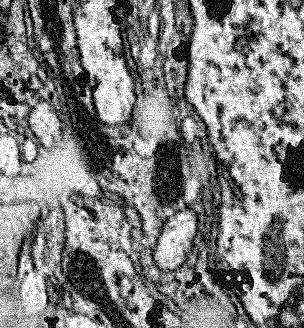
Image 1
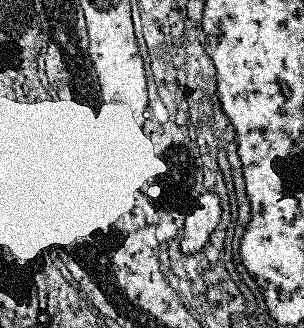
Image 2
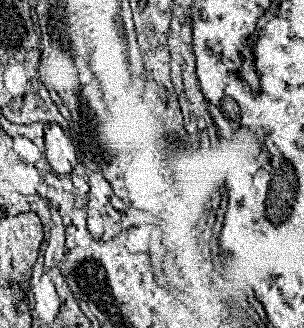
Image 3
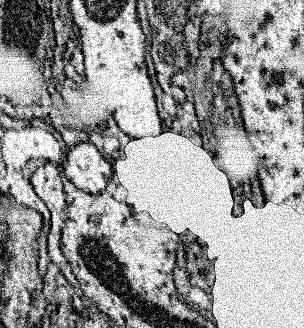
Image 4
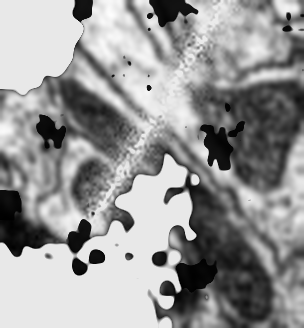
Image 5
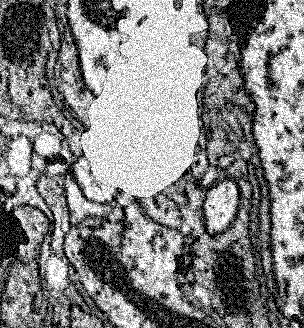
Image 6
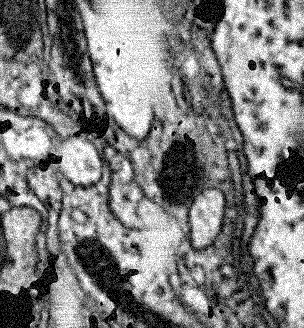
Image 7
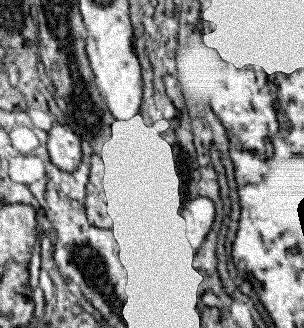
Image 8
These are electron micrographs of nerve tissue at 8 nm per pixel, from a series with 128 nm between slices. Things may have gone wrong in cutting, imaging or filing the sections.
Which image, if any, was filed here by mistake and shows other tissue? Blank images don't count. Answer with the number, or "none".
5

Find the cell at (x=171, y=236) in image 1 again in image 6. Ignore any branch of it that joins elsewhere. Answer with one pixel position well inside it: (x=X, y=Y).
(x=221, y=205)

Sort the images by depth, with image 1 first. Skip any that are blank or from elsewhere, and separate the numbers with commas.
1, 3, 8, 2, 7, 4, 6

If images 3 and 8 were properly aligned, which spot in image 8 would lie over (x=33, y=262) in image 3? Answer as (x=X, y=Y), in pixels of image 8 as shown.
(x=29, y=251)

